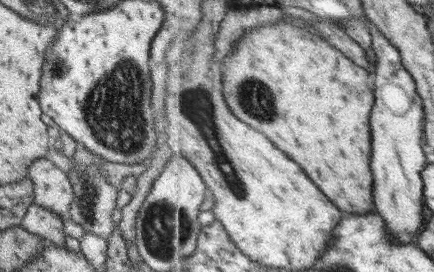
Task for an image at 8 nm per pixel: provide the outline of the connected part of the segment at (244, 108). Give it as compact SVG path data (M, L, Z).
M290 18L253 28L251 34L235 42L233 52L222 64L226 70L223 78L225 100L233 114L273 138L273 142L277 142L277 146L295 162L307 166L305 174L309 174L309 178L313 178L317 186L341 206L341 210L359 216L367 216L367 210L375 210L369 118L372 118L371 110L376 105L376 92L369 71L358 66L331 42L311 34L301 23Z

